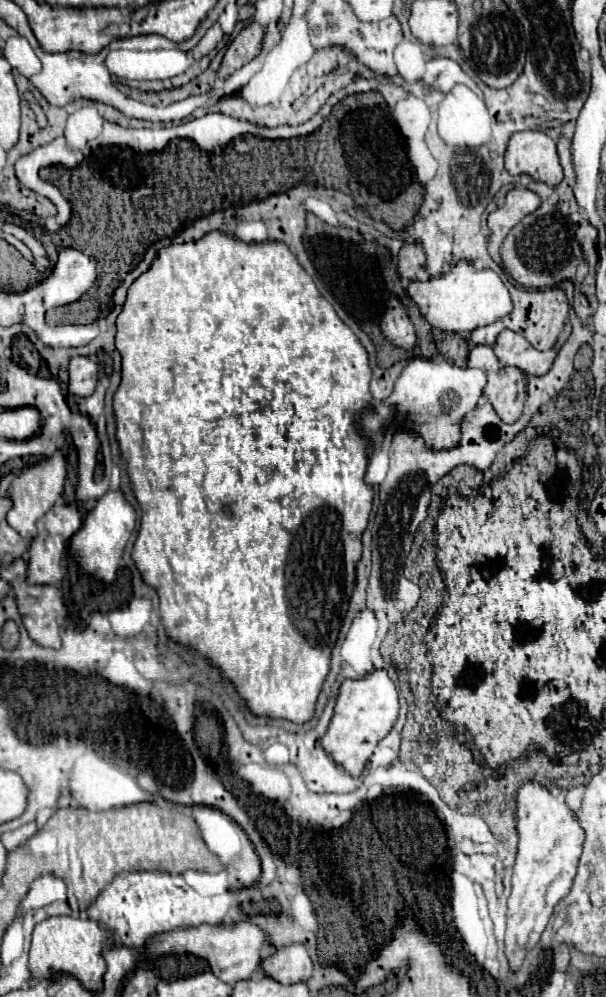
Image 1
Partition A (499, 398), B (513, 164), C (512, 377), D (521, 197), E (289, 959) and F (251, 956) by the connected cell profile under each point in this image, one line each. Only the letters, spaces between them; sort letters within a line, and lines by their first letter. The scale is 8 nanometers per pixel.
A C
B
D
E
F

